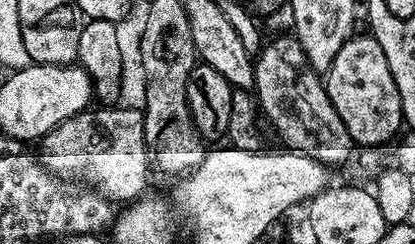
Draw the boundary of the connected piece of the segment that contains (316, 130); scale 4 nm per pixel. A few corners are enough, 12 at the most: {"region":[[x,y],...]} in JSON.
{"region":[[297,39],[267,42],[254,89],[289,150],[356,151]]}

